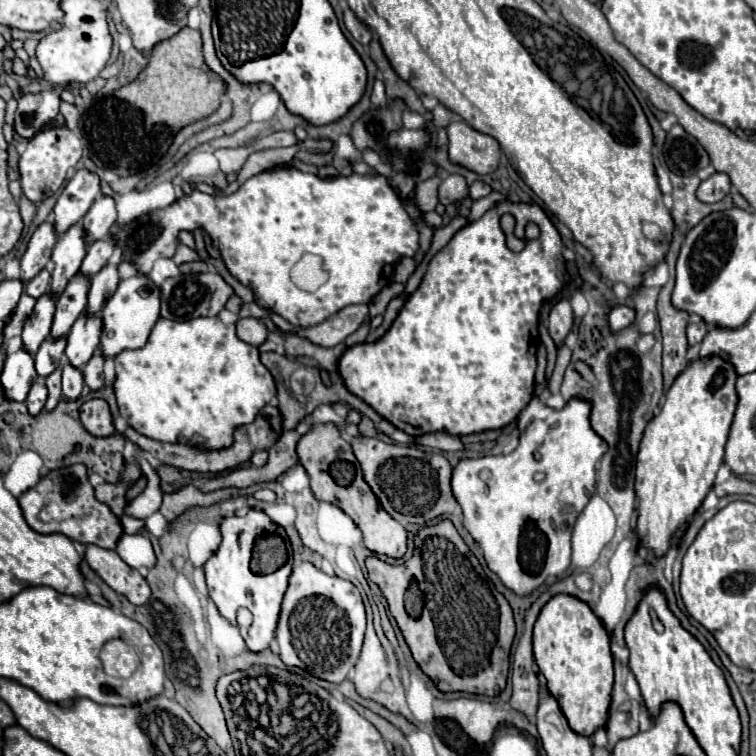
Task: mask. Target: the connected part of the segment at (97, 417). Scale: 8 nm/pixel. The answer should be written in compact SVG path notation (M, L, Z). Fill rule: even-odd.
M94 398L94 400L84 402L80 406L80 420L82 420L84 428L92 436L106 438L106 436L116 434L116 426L114 426L114 420L112 420L112 412L110 412L106 400Z

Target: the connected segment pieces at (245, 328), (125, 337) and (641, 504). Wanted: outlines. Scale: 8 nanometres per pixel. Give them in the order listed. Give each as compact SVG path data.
M240 318L236 324L236 332L242 342L252 346L260 346L268 338L268 328L258 318Z
M142 274L122 280L118 284L118 290L102 310L102 320L104 320L102 342L100 342L102 354L110 358L126 348L142 348L158 318L160 318L160 288L148 276Z
M722 356L688 362L668 388L660 412L644 430L636 462L636 530L640 544L648 546L654 556L668 552L674 532L690 522L714 484L738 404L736 378L736 368Z

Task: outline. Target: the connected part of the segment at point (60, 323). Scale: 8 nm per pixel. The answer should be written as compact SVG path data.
M78 272L68 286L64 288L64 292L60 294L58 302L56 302L56 314L54 314L54 324L52 324L52 338L60 338L66 336L68 330L72 328L74 320L86 310L88 306L88 286L90 286L90 278L84 276L82 272Z

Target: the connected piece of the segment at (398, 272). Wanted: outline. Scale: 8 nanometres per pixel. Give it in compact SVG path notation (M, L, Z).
M402 258L402 260L396 264L396 268L394 268L394 280L406 284L406 280L410 278L410 274L412 274L414 270L416 270L414 258Z

